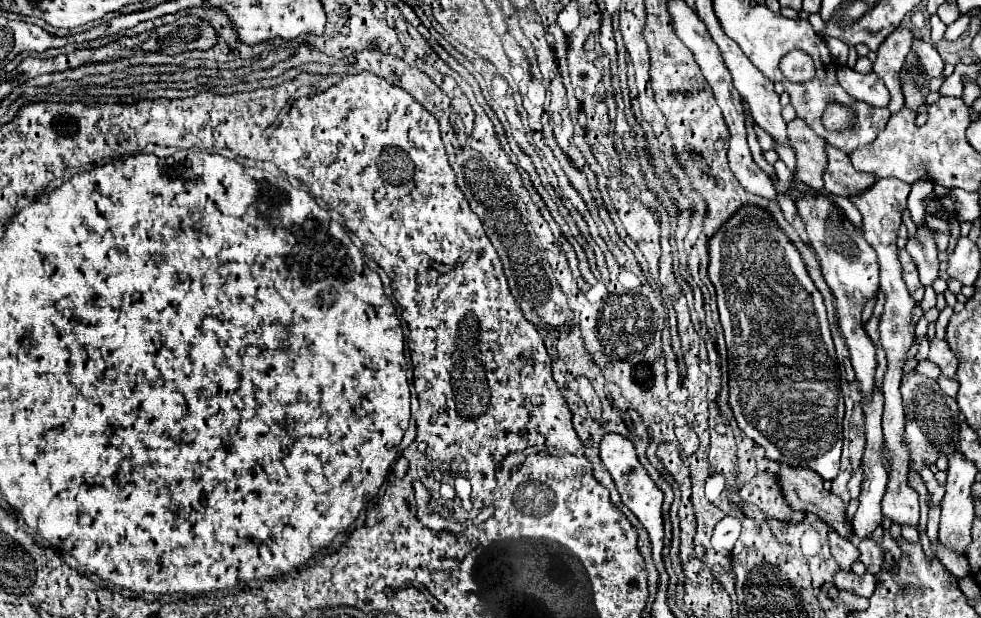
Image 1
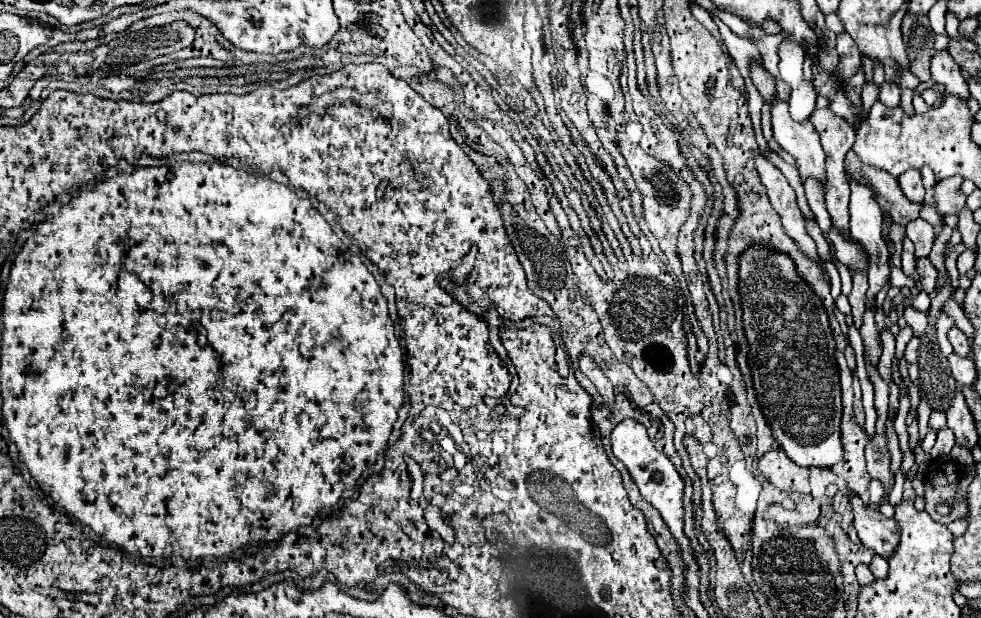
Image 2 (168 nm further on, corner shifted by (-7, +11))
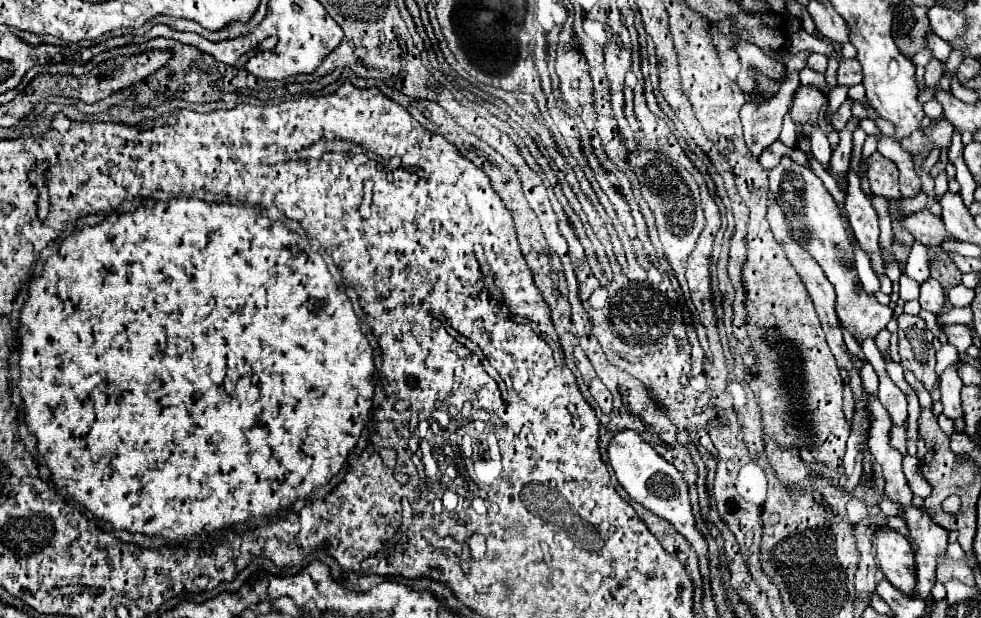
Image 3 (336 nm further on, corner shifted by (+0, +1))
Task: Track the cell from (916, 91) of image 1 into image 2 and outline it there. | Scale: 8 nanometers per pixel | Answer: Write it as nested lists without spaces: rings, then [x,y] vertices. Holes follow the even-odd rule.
[[[906,14],[902,22],[902,36],[910,60],[908,70],[916,74],[920,82],[930,80],[930,60],[936,34],[928,22],[928,16]]]

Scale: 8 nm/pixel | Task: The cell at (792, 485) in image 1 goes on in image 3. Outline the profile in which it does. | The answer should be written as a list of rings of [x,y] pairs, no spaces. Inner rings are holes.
[[[879,530],[875,534],[875,558],[887,580],[905,596],[915,592],[915,556],[907,538],[897,530]]]

